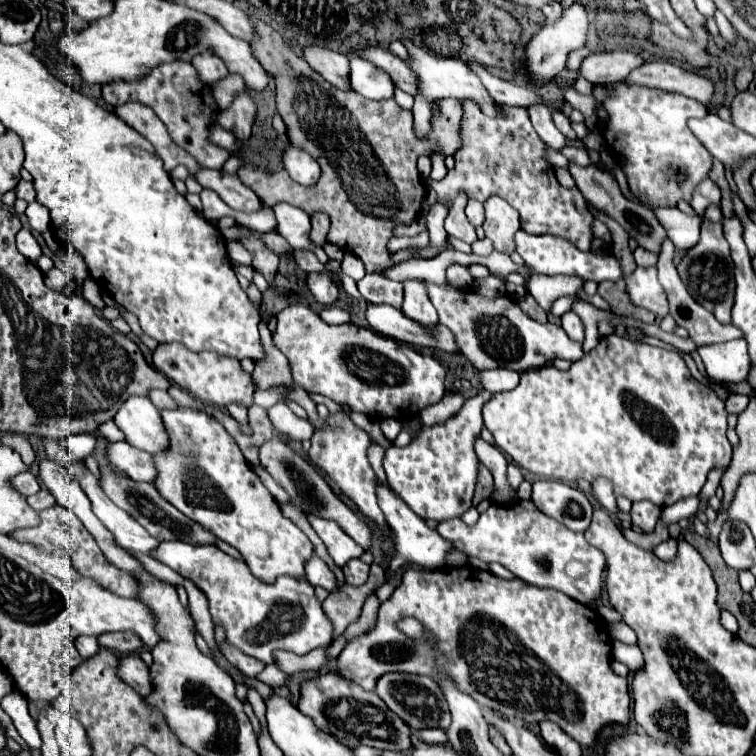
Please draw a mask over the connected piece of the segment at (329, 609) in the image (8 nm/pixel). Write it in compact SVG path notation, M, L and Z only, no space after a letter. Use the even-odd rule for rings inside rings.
M378 563L370 565L370 577L364 585L360 587L350 587L344 585L342 589L338 589L336 593L340 593L338 597L334 593L328 595L328 599L324 601L324 611L328 613L328 617L332 617L332 623L336 625L336 637L352 623L358 619L364 599L384 583L384 569Z

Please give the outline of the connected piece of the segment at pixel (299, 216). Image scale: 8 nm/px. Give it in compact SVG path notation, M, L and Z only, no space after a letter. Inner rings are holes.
M278 203L274 207L276 219L278 219L278 233L292 245L292 249L310 249L316 253L322 265L330 261L330 257L324 253L322 247L316 247L310 241L310 217L298 207L292 207L288 203Z

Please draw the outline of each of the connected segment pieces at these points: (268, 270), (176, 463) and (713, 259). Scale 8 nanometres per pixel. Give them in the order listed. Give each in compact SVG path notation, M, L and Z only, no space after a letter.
M250 237L250 239L244 239L242 241L242 245L250 251L250 255L252 255L252 267L258 271L258 273L262 273L264 275L264 279L268 281L268 285L274 285L274 277L276 277L276 273L278 273L278 263L280 263L280 259L278 259L278 255L274 255L272 251L268 251L258 239L254 239L254 237Z
M184 407L176 411L162 411L162 419L168 429L168 435L172 437L172 453L168 453L168 457L154 457L158 469L154 485L160 489L160 495L168 499L178 511L182 511L188 519L200 523L212 535L236 547L242 559L246 561L246 565L250 567L250 571L260 581L272 583L280 575L304 577L304 561L306 557L314 555L312 543L290 519L282 515L278 503L268 493L268 489L260 483L260 479L252 473L240 447L228 435L228 431L206 413Z
M716 223L714 227L702 225L700 241L688 251L684 261L678 267L678 275L686 285L688 293L704 305L708 311L716 315L716 319L724 325L730 323L730 311L734 305L734 281L732 281L732 257L728 249L728 241L724 241L722 225Z

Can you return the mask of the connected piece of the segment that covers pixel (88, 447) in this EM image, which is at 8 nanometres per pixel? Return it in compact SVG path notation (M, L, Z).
M88 433L88 435L76 435L76 437L68 437L64 441L60 441L60 445L68 447L68 451L74 455L74 457L88 457L94 447L96 447L96 435L94 433Z

